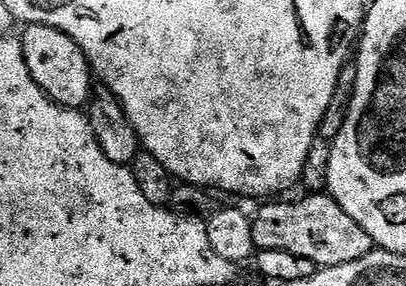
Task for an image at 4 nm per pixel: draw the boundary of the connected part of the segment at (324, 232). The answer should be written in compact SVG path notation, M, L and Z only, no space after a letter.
M303 195L300 201L275 199L259 214L254 214L251 226L256 250L289 251L289 255L301 255L315 266L328 269L341 263L354 263L375 252L377 246L369 231L352 219L329 195Z

